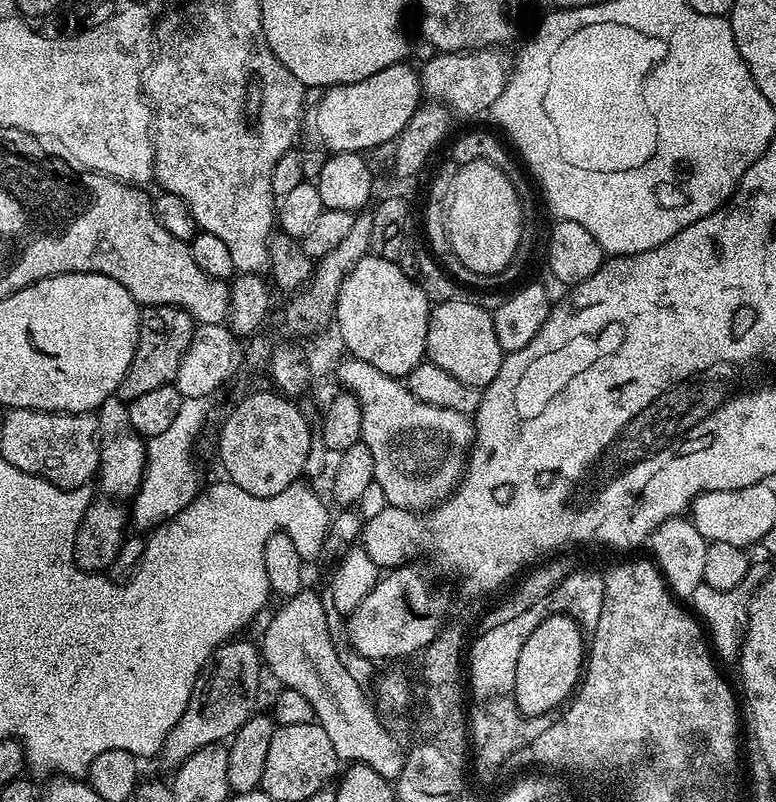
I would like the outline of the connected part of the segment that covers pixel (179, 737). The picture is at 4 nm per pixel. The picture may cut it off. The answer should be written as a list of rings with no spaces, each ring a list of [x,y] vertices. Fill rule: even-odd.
[[[233,638],[221,644],[200,672],[190,694],[190,702],[162,749],[162,756],[172,766],[190,758],[190,754],[202,750],[202,746],[232,738],[257,711],[256,699],[260,696],[260,652],[250,641],[240,639],[244,638]]]

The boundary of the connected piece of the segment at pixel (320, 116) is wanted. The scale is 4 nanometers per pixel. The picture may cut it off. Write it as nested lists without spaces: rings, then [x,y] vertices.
[[[408,62],[391,64],[378,74],[370,74],[370,78],[362,78],[362,82],[326,88],[324,97],[314,108],[319,143],[329,153],[366,153],[382,142],[396,140],[421,104],[420,74]]]

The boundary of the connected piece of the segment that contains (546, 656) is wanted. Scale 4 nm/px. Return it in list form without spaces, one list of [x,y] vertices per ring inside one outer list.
[[[547,616],[522,646],[511,695],[523,715],[544,716],[559,709],[577,691],[585,667],[586,640],[576,621],[569,616]]]

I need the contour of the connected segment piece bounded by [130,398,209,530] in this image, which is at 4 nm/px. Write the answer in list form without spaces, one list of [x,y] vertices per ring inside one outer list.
[[[190,398],[182,402],[182,410],[174,418],[174,423],[163,434],[151,437],[146,444],[146,459],[144,461],[144,481],[140,484],[135,496],[130,501],[130,520],[133,525],[151,530],[158,528],[170,518],[174,518],[185,506],[196,497],[200,491],[201,481],[196,481],[196,464],[192,461],[192,447],[208,420],[208,403],[205,398]]]

